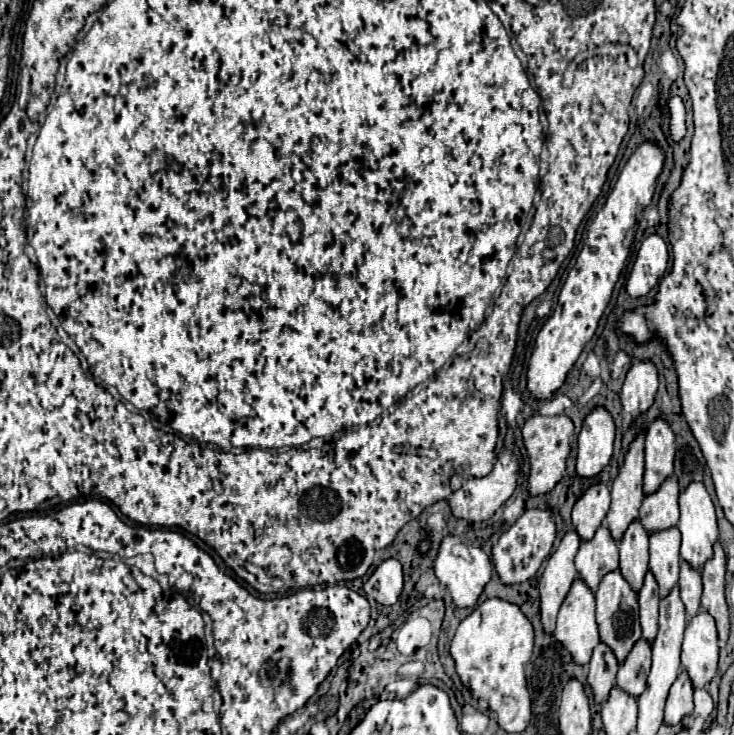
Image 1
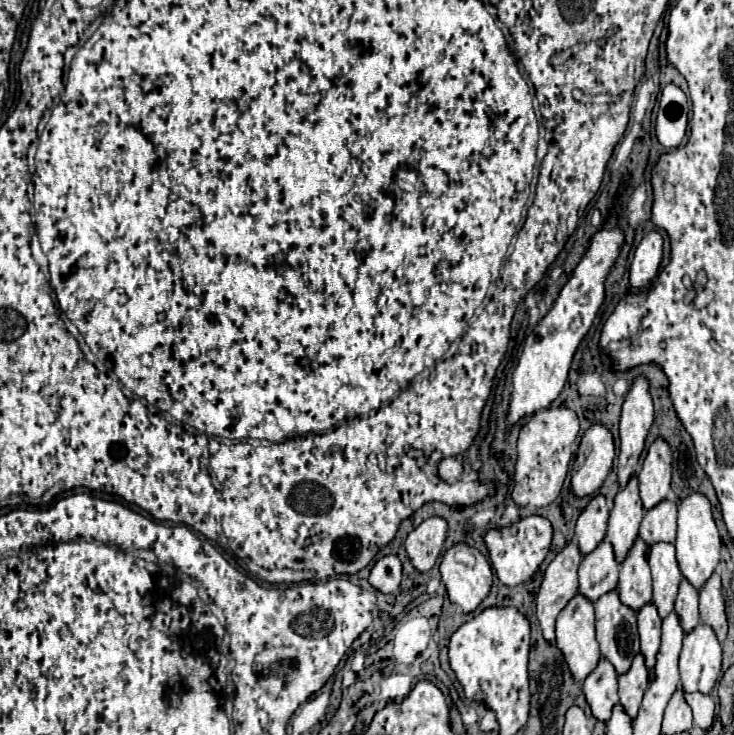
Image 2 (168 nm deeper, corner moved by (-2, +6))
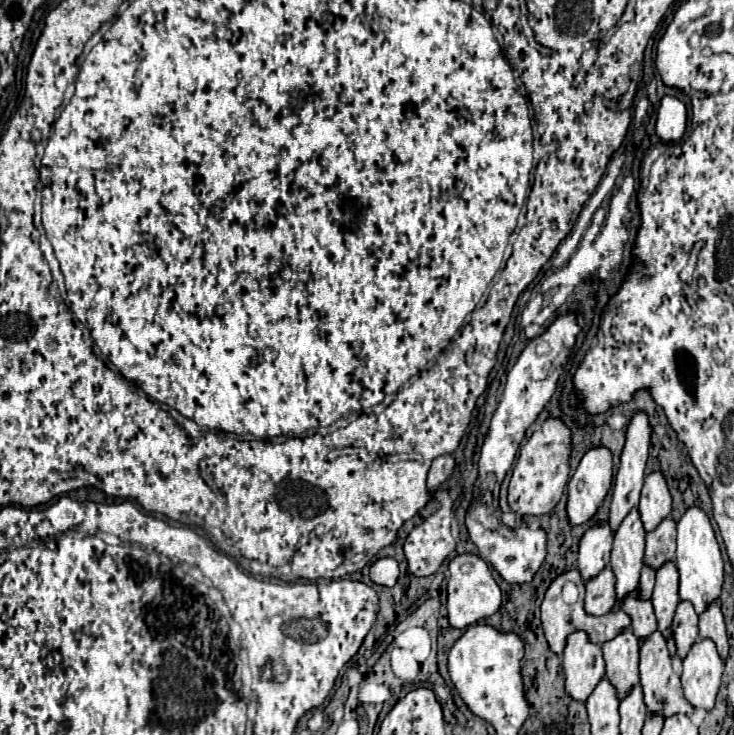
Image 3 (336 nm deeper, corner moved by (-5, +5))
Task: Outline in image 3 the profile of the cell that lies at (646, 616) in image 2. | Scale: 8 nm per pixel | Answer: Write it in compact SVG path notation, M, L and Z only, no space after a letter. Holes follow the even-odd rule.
M655 631L651 635L647 635L640 645L640 685L645 693L645 705L651 713L659 713L663 717L671 717L677 713L685 713L685 715L693 715L693 707L691 703L687 703L683 689L681 689L681 681L679 675L671 669L671 657L665 645L665 637L661 635L661 631Z

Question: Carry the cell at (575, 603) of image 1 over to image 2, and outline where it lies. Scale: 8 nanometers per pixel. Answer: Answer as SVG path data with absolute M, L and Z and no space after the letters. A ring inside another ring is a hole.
M576 594L568 602L568 606L558 614L556 640L558 640L558 648L564 654L564 660L568 662L572 676L576 678L576 682L582 682L598 666L598 660L600 660L600 650L598 650L596 632L594 632L594 604L582 594Z

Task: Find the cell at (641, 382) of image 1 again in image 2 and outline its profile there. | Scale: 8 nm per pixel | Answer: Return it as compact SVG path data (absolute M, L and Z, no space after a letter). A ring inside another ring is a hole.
M636 378L622 406L620 418L620 454L618 454L618 486L620 490L638 472L638 458L644 450L646 436L654 420L654 406L648 392L648 380Z

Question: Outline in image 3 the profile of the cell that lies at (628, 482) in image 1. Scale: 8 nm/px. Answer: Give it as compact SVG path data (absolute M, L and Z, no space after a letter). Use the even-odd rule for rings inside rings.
M631 509L631 513L621 521L615 531L613 551L611 551L611 569L617 577L617 599L623 599L629 591L639 587L639 575L643 567L643 551L645 551L645 527L639 519L639 511Z

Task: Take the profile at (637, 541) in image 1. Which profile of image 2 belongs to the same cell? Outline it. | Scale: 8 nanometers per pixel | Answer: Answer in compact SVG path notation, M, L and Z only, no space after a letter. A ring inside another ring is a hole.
M638 538L632 550L628 552L628 558L620 566L620 582L618 582L620 602L624 602L628 608L636 612L652 600L652 578L646 560L646 548L648 544L642 538Z

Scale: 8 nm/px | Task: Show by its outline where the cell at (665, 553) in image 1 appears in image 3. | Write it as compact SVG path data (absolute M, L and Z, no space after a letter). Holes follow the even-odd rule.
M667 561L657 569L657 581L651 601L655 607L659 631L669 629L673 623L675 607L679 603L679 571L673 561Z

